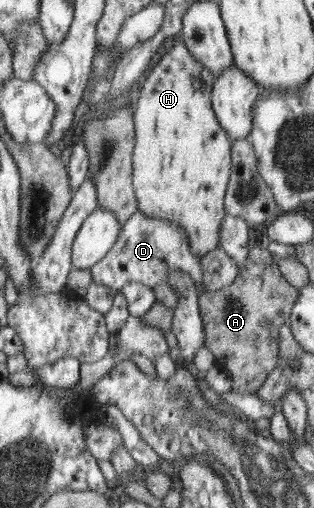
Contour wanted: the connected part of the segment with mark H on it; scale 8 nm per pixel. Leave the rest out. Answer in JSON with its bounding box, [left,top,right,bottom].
[133,39,233,259]

